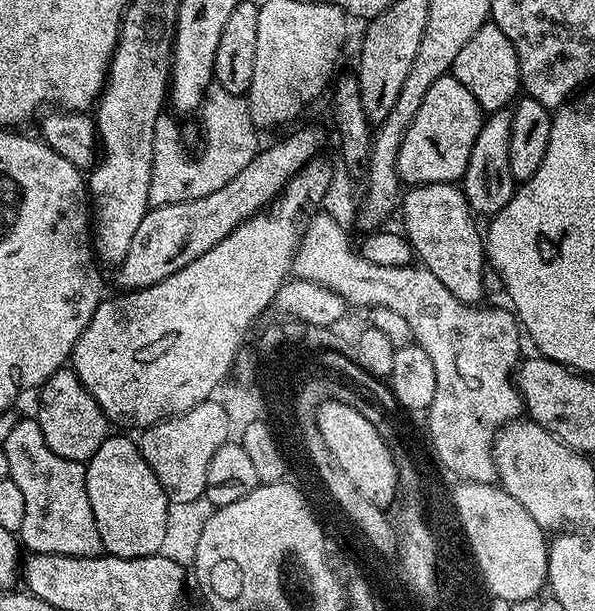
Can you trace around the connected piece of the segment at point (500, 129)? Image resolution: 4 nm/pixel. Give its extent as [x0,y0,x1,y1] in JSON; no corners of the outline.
[463,109,515,215]

